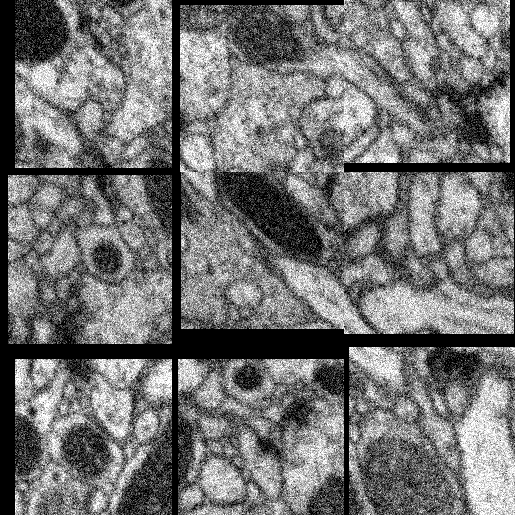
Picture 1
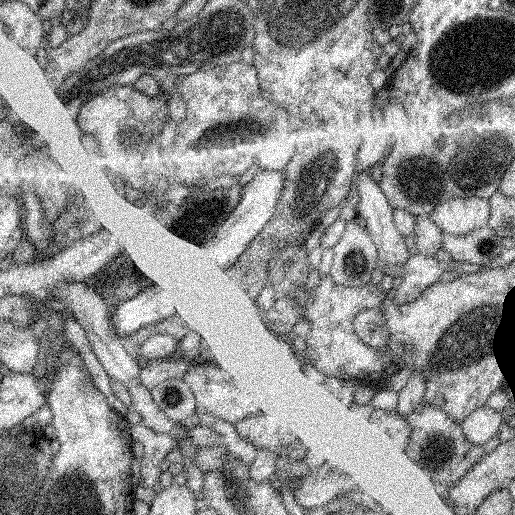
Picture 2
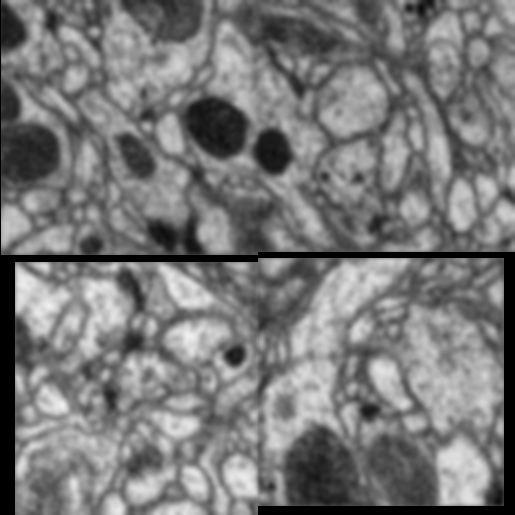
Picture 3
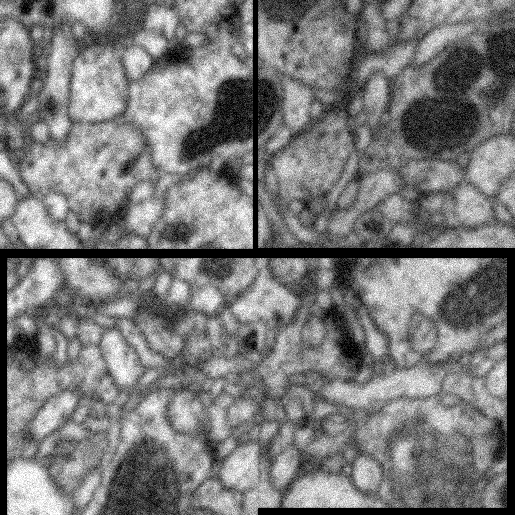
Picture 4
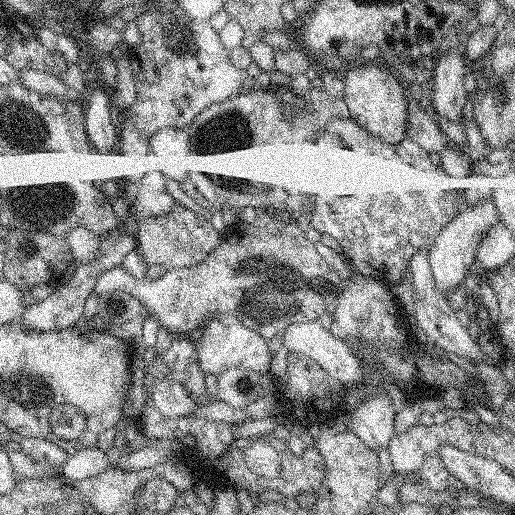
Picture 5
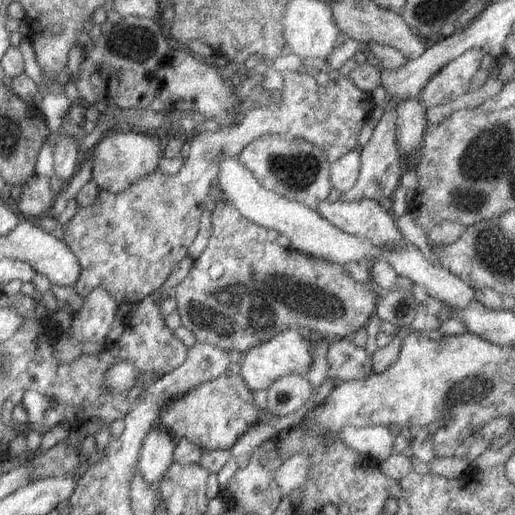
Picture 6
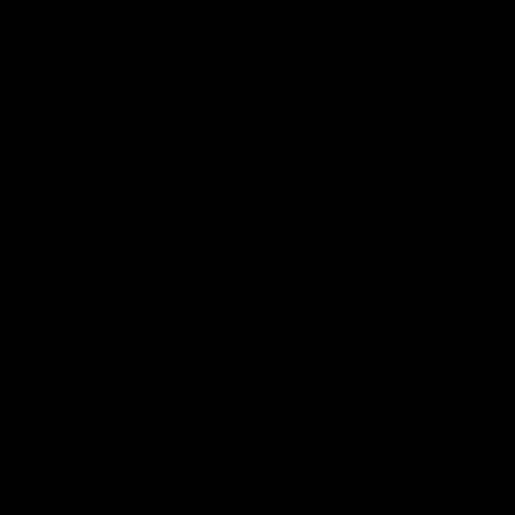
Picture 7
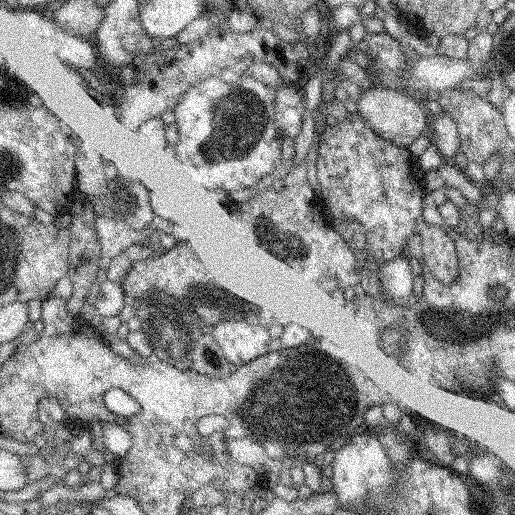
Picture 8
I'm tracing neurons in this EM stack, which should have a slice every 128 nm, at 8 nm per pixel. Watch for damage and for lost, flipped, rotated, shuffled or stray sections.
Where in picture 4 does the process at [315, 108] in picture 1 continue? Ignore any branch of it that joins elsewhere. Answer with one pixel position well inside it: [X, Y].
[98, 91]

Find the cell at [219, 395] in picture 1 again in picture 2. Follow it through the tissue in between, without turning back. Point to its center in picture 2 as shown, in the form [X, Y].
[246, 453]

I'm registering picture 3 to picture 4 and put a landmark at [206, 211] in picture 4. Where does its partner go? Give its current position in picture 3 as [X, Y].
[251, 227]

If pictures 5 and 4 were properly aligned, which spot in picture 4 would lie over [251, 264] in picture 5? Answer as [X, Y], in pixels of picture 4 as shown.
[231, 207]

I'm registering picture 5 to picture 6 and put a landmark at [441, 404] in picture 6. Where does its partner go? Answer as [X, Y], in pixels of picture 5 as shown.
[80, 407]

